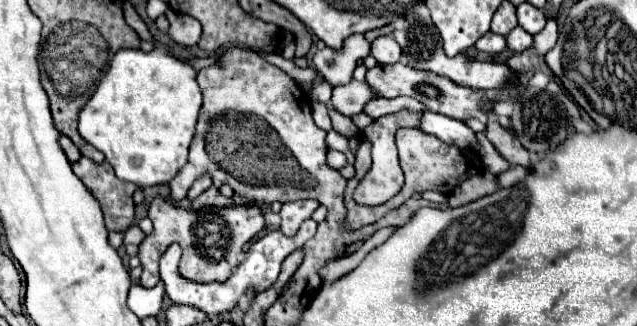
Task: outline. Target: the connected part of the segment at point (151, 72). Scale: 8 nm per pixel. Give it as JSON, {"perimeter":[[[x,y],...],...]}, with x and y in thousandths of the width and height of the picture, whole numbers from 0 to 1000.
{"perimeter":[[[242,141],[235,160],[223,160],[220,147],[201,147],[185,153],[176,172],[163,239],[154,252],[138,313],[126,331],[122,405],[135,436],[163,466],[166,491],[176,503],[188,552],[232,577],[267,558],[292,503],[314,331],[317,288],[308,252],[308,215],[295,190],[276,178],[261,141]]]}

